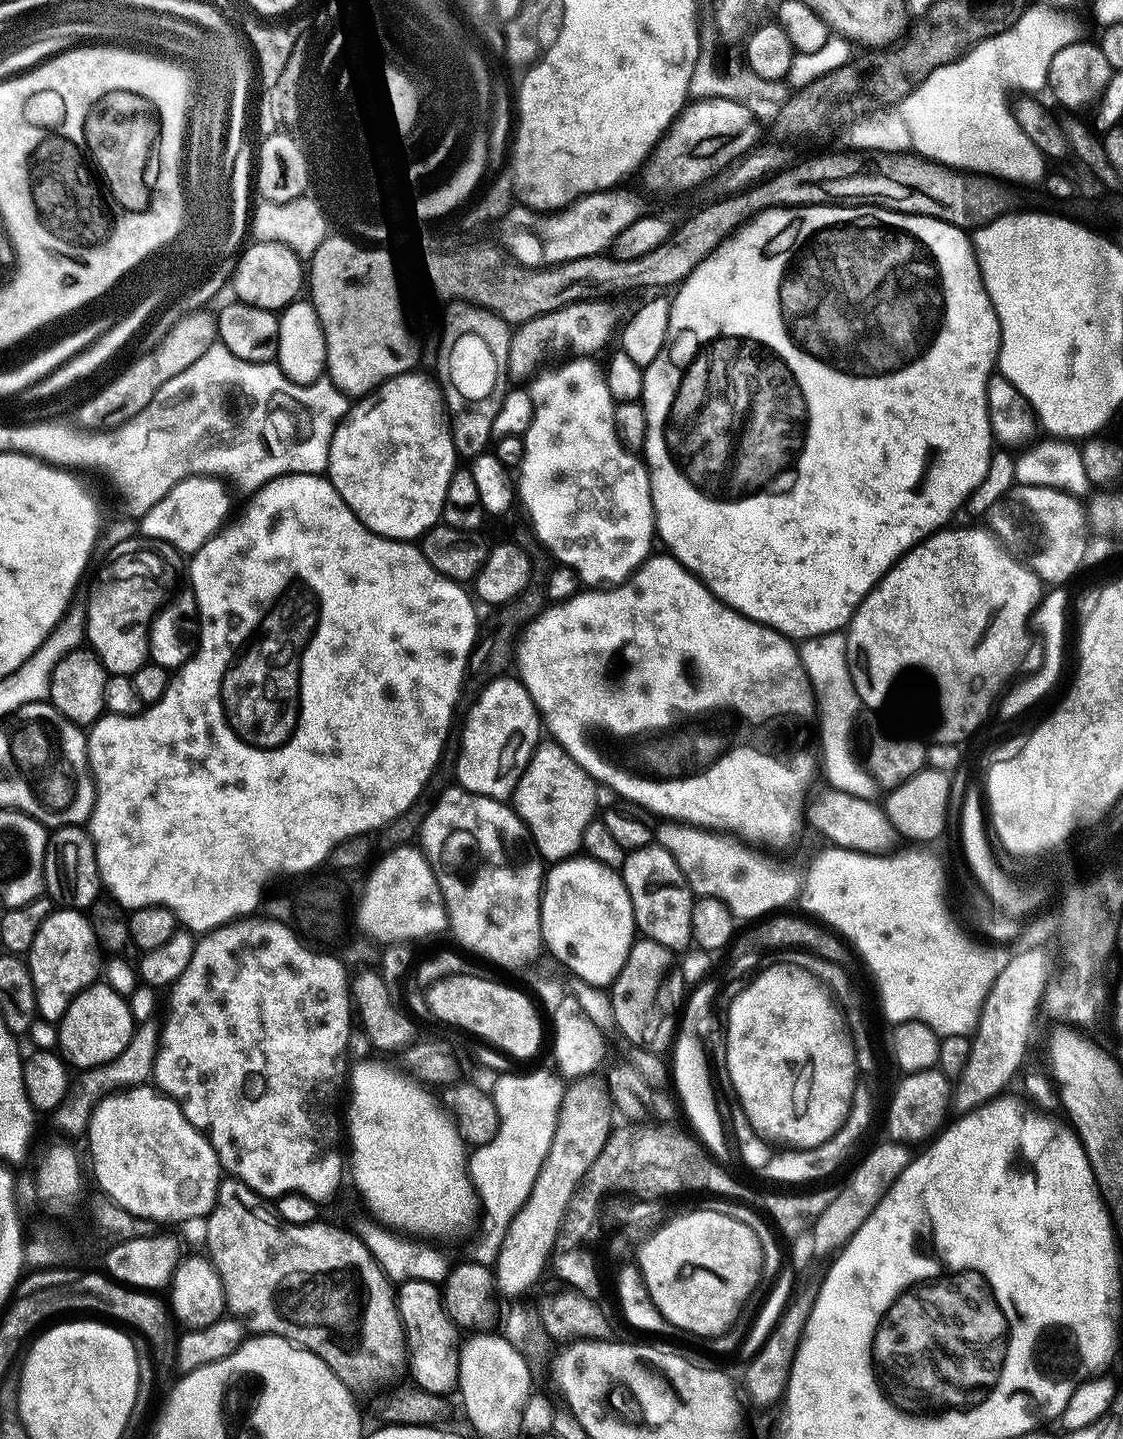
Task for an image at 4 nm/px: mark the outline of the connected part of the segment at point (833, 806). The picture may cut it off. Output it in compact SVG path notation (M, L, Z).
M829 787L827 791L820 793L817 791L811 797L806 808L806 820L810 828L812 824L814 831L821 832L828 839L829 845L865 852L871 856L883 856L897 847L895 846L896 840L898 841L896 827L892 825L890 818L877 801L875 804L867 795L843 792L833 787Z

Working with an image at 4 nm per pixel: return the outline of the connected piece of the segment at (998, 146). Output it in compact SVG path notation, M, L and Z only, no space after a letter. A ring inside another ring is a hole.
M1035 2L1028 5L1014 26L974 45L961 59L934 70L899 103L910 133L911 149L925 159L935 160L958 171L984 175L1008 184L1041 183L1048 172L1047 159L1018 126L1006 92L1008 88L1016 87L1024 94L1043 91L1047 87L1050 63L1055 55L1083 39L1083 34L1084 26L1071 9Z

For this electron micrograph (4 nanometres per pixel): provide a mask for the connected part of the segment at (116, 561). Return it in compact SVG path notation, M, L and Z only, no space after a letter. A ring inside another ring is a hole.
M132 548L116 556L96 576L86 599L86 640L104 664L105 670L114 676L131 676L144 664L149 663L148 630L156 613L164 607L168 592L168 568L156 552L148 548Z

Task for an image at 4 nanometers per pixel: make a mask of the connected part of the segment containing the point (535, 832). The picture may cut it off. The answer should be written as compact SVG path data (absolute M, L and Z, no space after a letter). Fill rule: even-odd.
M548 738L536 745L530 762L522 770L516 788L510 797L524 827L532 838L532 845L545 862L573 859L581 851L582 830L597 815L596 791L598 785L590 773L582 770L568 751Z

